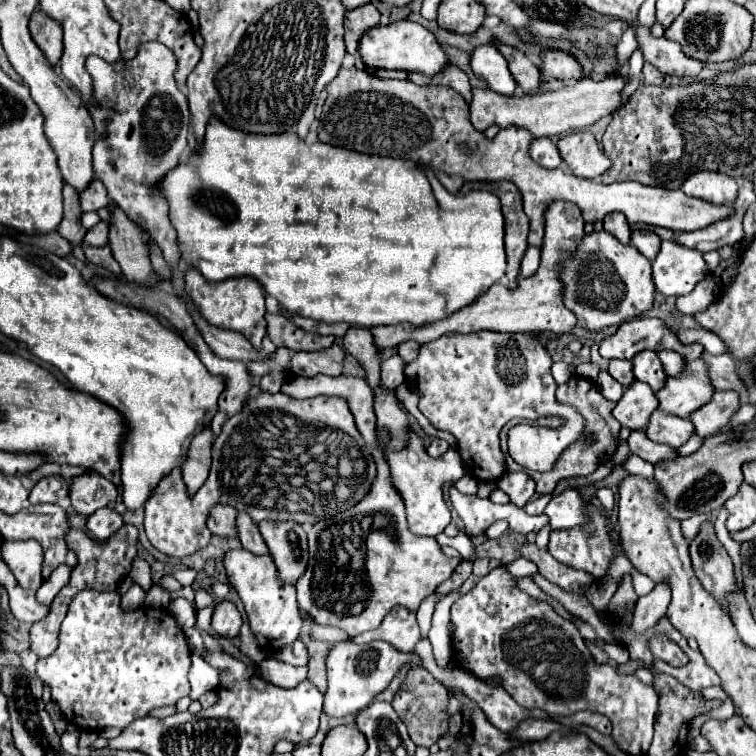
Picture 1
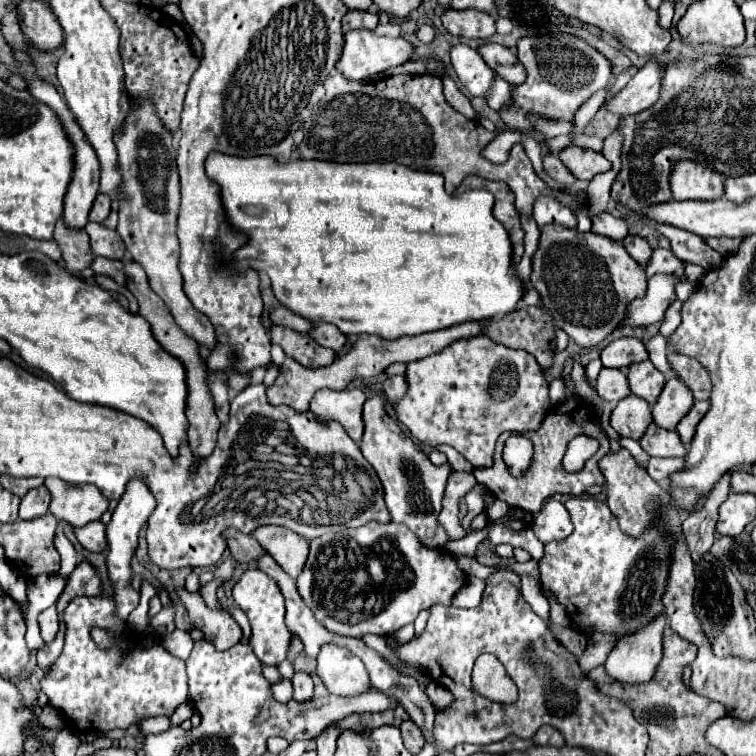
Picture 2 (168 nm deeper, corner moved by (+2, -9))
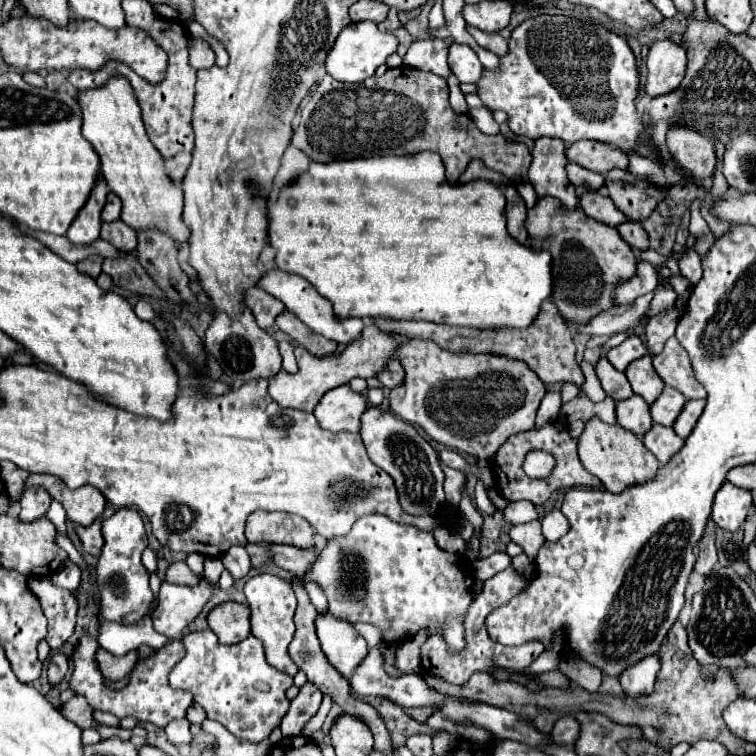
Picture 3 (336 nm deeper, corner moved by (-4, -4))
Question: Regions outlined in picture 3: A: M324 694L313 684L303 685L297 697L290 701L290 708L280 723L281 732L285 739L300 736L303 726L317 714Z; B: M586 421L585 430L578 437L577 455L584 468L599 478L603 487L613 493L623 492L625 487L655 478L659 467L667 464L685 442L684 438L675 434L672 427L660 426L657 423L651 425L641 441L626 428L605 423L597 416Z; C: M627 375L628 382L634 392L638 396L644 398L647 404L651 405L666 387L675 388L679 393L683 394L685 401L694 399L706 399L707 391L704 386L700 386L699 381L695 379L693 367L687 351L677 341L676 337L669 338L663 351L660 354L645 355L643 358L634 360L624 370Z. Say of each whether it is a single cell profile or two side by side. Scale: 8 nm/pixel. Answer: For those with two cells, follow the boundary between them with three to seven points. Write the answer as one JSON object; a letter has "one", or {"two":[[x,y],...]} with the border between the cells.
{"A":"one","B":{"two":[[643,441],[642,443],[661,465]]},"C":{"two":[[652,357],[653,369],[666,386]]}}

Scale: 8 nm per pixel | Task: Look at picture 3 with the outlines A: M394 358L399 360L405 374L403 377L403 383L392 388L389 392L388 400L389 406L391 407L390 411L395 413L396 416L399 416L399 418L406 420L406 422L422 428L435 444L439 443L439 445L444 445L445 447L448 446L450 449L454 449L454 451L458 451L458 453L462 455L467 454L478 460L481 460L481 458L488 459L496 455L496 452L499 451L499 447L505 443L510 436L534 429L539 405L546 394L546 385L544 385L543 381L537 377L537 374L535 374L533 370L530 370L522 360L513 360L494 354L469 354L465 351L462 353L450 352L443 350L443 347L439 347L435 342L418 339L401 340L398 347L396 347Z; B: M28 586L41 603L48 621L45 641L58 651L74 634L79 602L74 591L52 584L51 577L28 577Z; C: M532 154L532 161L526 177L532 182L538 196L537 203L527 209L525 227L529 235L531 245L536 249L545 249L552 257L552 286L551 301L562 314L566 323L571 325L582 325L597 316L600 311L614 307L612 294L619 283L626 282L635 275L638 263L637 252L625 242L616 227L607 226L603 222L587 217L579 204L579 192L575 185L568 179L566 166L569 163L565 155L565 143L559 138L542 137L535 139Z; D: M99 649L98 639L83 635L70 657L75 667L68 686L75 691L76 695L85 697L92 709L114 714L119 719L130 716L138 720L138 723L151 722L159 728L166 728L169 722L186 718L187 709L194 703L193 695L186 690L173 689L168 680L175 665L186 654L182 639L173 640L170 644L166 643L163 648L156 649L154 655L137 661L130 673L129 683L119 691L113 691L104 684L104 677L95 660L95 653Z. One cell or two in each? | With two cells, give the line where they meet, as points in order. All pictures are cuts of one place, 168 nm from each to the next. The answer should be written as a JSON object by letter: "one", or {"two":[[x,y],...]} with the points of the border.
{"A":"one","B":"one","C":{"two":[[538,197],[547,194],[556,197],[569,209],[578,207]]},"D":"one"}

